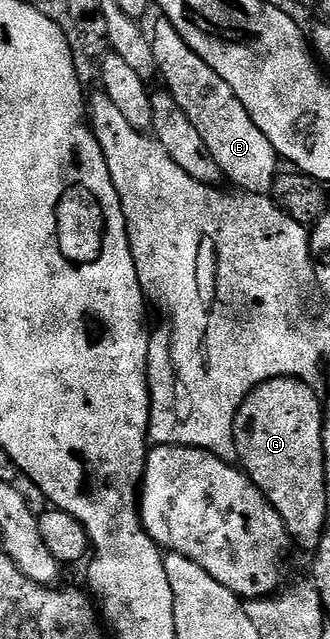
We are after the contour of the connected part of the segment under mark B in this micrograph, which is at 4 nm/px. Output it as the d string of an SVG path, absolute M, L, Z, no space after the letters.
M162 22L162 25L152 32L152 39L161 79L166 79L165 87L174 95L176 102L180 102L180 110L184 110L184 114L188 114L192 126L196 126L196 130L200 130L200 138L204 138L204 142L210 147L210 153L216 158L223 175L229 179L231 176L242 187L239 189L243 193L269 193L274 187L274 177L280 172L280 167L278 168L278 164L280 165L279 154L272 146L272 142L268 142L268 138L264 138L260 126L256 126L256 122L252 122L250 112L240 102L240 98L236 98L232 86L228 86L228 82L224 82L224 78L220 78L220 74L216 74L216 70L209 68L182 41L180 34L169 22Z

